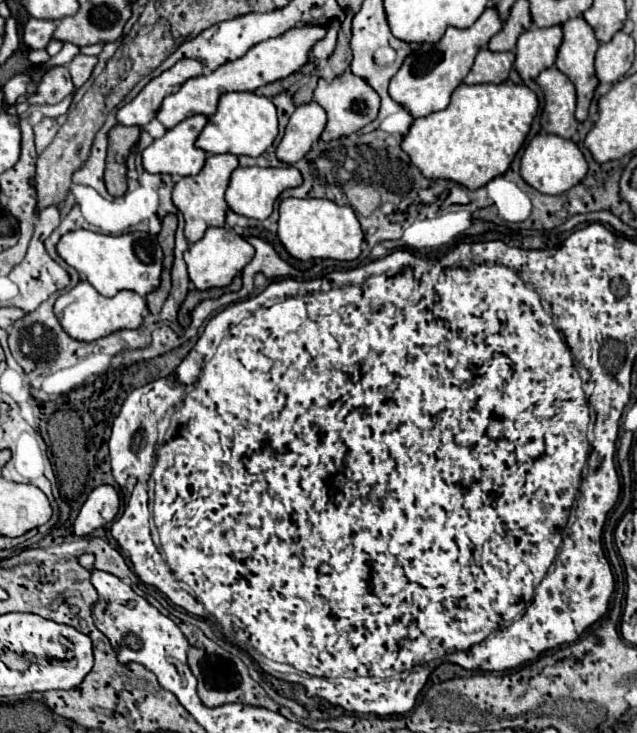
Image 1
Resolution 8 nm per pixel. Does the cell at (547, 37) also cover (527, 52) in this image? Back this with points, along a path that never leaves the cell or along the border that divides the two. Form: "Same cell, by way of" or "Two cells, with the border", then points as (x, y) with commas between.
Same cell, by way of (538, 38), (528, 52)

